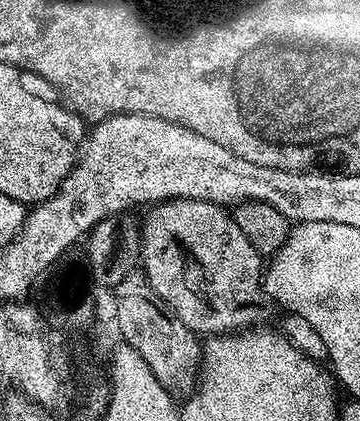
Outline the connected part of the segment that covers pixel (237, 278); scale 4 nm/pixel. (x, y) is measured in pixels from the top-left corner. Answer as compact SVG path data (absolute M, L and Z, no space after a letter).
M167 200L148 209L145 221L140 221L141 258L140 271L145 273L151 290L166 309L196 332L198 337L228 336L253 330L264 318L263 301L263 257L247 242L247 234L239 230L232 215L222 205L206 200Z

